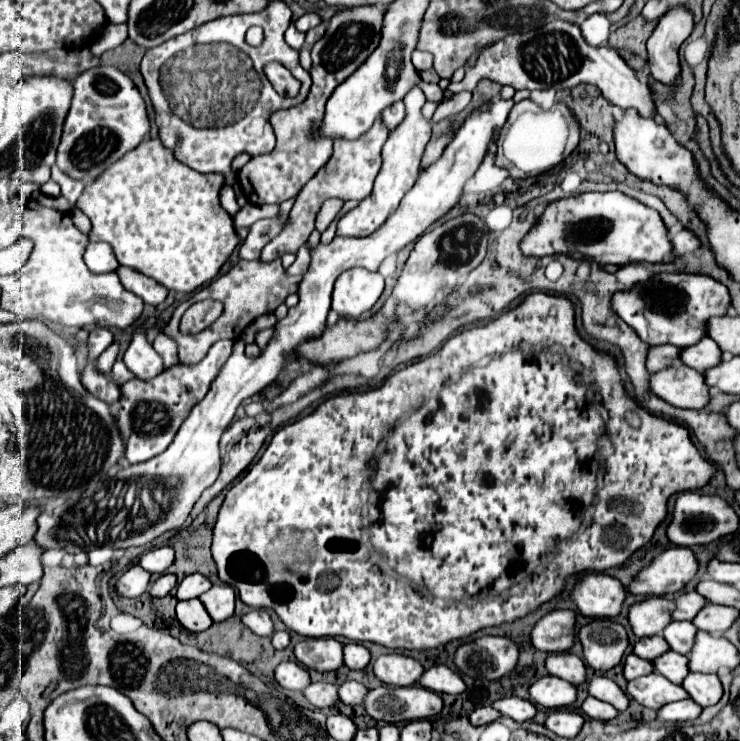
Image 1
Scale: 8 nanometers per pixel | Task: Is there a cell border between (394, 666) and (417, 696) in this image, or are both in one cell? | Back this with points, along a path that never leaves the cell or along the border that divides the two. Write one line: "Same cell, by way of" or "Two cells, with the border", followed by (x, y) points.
Two cells, with the border (383, 684), (399, 687), (408, 687), (418, 684)

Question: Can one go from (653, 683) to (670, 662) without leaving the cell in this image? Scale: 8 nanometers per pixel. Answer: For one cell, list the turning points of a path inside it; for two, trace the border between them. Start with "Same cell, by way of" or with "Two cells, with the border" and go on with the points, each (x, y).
Two cells, with the border (655, 671), (659, 672), (662, 676), (668, 678), (670, 682), (682, 685)

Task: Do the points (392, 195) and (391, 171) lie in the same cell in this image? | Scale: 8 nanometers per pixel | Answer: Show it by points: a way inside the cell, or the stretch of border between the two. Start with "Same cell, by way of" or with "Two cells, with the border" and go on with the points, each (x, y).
Same cell, by way of (388, 183)

